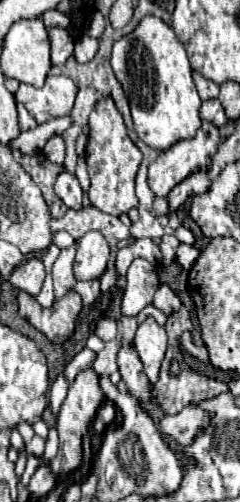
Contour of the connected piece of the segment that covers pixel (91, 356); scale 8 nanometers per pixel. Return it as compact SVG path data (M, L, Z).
M84 348L84 350L82 350L82 352L78 352L78 354L70 360L70 364L66 366L66 370L64 370L66 378L72 382L72 380L76 378L76 374L78 374L78 372L82 372L82 370L86 370L86 368L90 368L94 360L96 360L96 354L94 354L92 350Z

